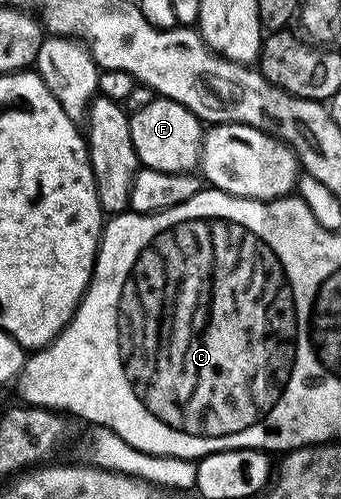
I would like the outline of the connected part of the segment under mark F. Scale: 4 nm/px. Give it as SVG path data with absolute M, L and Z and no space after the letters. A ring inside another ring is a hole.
M154 96L146 107L129 114L131 141L140 165L146 170L188 174L198 169L201 160L203 123L183 104Z

